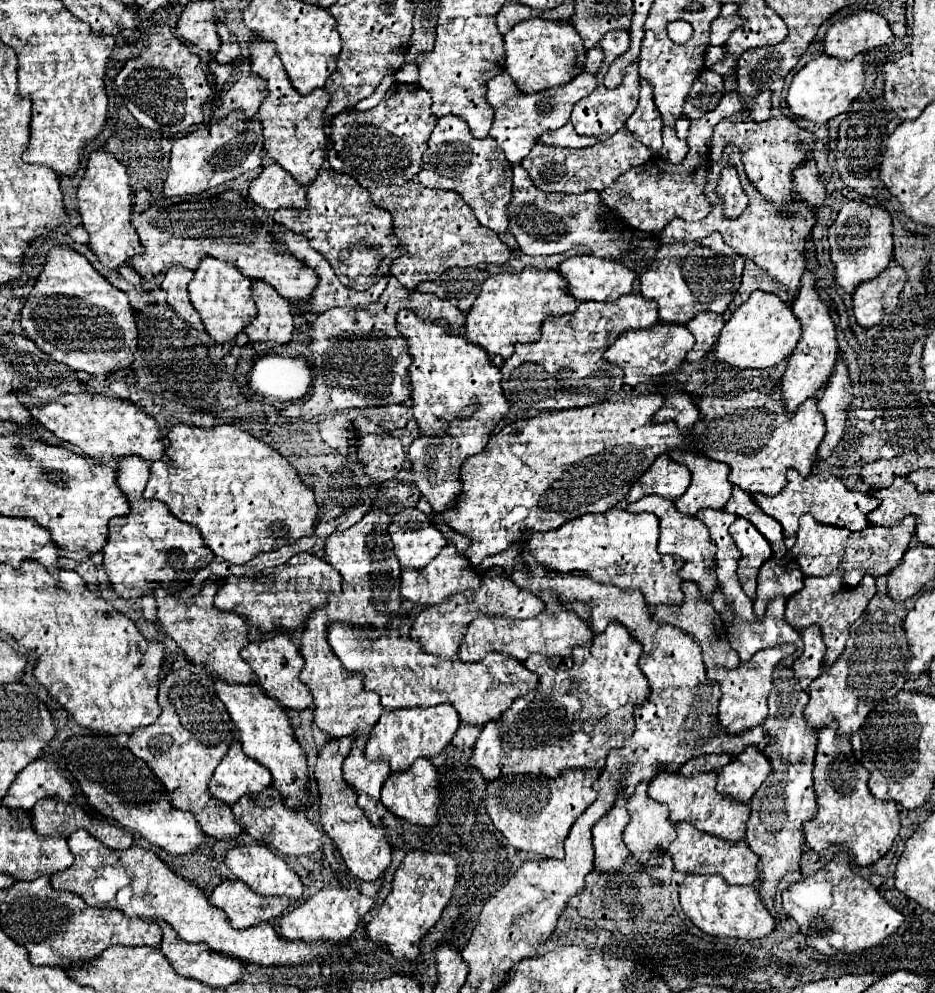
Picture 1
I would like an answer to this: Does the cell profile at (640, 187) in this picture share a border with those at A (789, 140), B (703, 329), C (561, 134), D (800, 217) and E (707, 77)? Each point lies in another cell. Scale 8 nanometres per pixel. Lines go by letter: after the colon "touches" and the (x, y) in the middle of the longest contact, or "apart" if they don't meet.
A: touches (712, 135)
B: apart
C: apart
D: touches (706, 200)
E: touches (716, 105)

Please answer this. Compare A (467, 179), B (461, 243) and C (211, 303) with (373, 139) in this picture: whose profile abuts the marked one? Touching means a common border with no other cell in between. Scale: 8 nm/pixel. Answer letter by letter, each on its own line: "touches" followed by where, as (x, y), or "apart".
A: touches (426, 149)
B: touches (393, 184)
C: apart

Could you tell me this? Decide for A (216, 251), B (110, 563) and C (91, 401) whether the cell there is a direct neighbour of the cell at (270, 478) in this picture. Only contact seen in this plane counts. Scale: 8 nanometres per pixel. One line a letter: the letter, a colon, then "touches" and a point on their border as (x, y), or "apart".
A: apart
B: touches (174, 515)
C: touches (164, 453)

